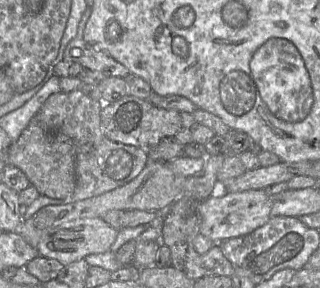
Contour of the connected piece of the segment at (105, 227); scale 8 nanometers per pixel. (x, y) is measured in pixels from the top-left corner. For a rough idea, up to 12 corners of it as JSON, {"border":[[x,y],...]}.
{"border":[[103,218],[48,230],[36,250],[67,265],[110,251],[118,230]]}

